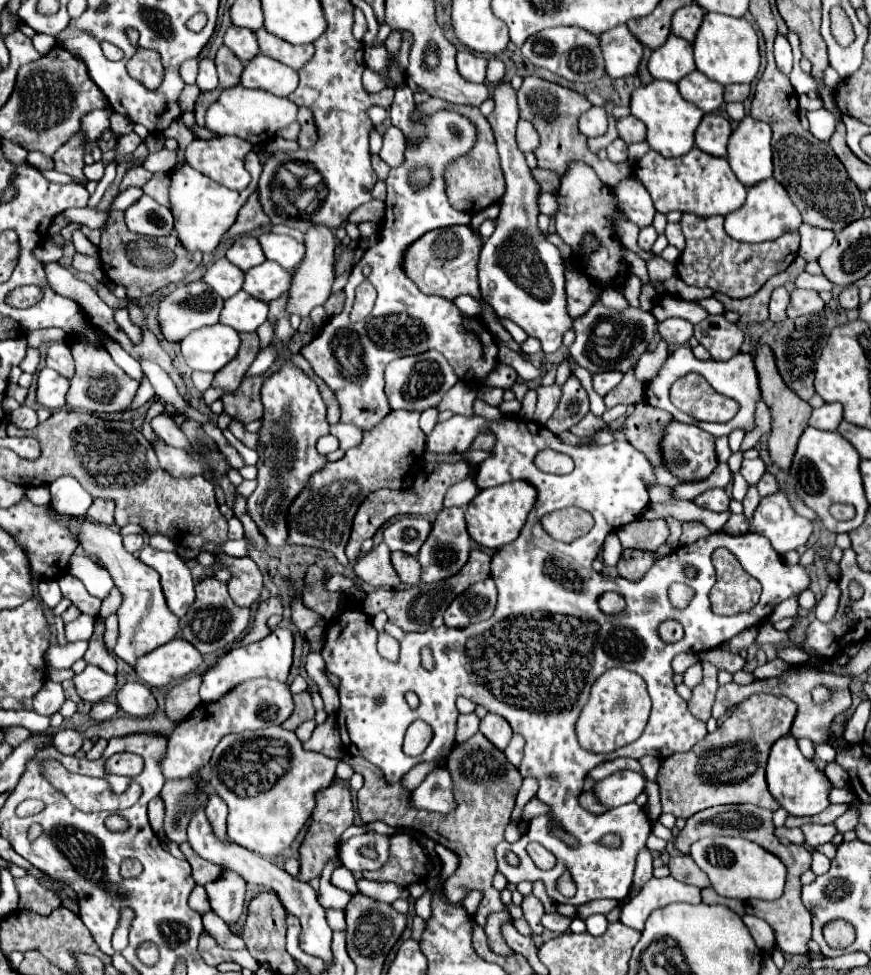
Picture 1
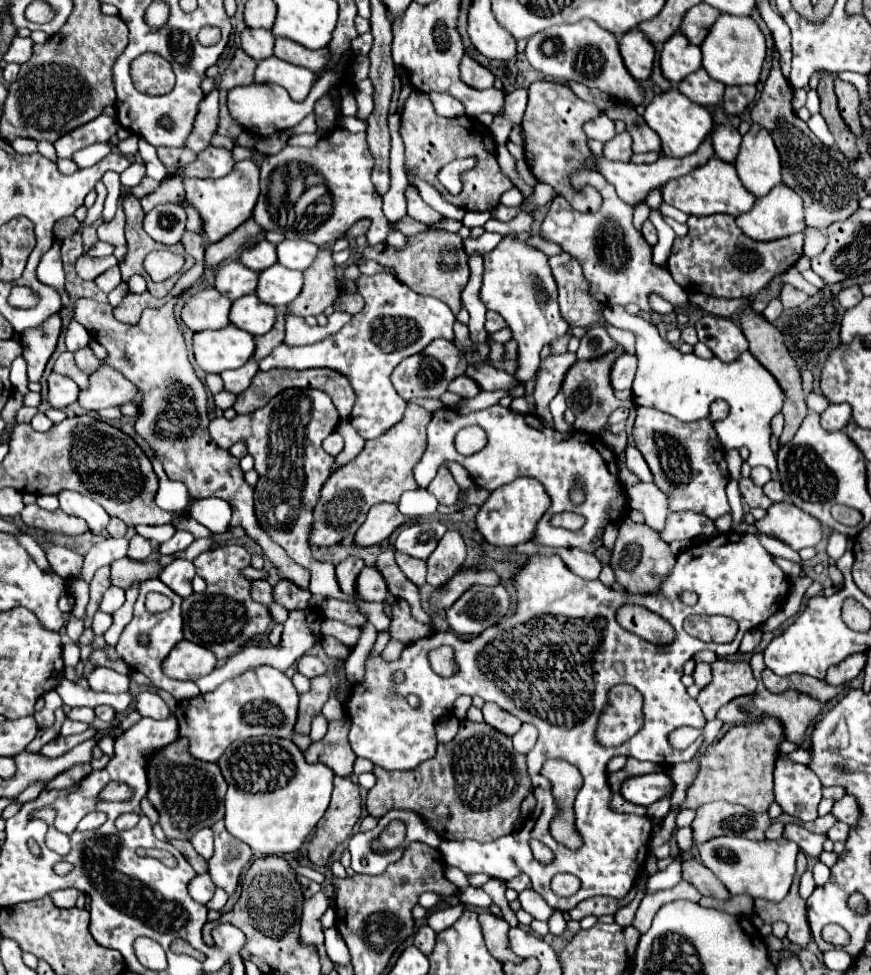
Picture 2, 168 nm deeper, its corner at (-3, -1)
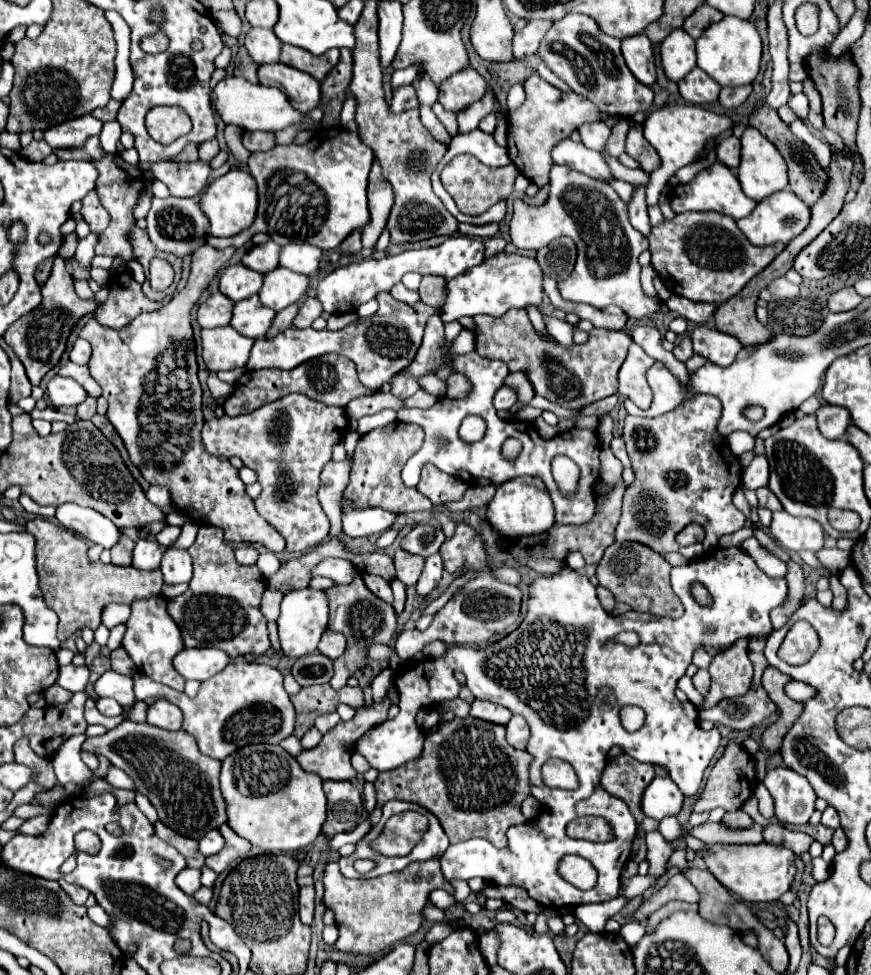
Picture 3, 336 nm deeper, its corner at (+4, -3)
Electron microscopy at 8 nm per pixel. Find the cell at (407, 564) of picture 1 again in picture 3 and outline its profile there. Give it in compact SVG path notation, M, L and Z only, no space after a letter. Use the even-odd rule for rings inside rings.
M396 550L394 554L394 566L396 566L396 578L404 582L406 586L414 586L422 574L424 558L412 556L404 550Z

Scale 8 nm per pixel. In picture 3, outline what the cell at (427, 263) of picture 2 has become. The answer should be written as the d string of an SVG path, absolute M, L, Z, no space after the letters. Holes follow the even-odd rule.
M422 276L420 300L428 306L442 308L446 304L446 280L440 276Z

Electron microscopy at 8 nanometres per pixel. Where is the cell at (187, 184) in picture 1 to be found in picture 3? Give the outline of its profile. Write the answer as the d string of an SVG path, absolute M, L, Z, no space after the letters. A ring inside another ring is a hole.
M234 168L228 174L216 178L208 190L200 196L200 210L210 220L212 236L236 236L244 228L248 228L256 216L258 196L256 196L256 180L244 168Z

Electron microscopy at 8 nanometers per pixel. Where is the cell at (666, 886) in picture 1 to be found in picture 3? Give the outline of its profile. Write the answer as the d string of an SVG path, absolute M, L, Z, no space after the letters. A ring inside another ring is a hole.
M678 872L668 878L668 882L656 890L650 898L646 898L638 910L634 912L634 920L640 924L646 924L650 914L668 904L670 900L684 900L684 902L698 902L698 890Z

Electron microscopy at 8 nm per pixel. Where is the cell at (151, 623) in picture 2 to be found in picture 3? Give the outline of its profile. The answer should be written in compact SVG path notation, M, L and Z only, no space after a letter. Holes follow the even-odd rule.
M154 596L152 600L134 600L130 604L132 614L126 622L126 634L122 640L122 648L130 654L134 664L148 678L182 692L184 690L184 678L180 678L180 674L174 670L172 658L180 650L184 650L184 644L182 644L182 636L180 636L176 622L168 616L166 604L168 604L168 600L164 596Z

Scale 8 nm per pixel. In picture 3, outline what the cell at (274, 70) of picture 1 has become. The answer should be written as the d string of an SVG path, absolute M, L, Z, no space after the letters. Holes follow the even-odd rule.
M282 62L262 64L258 68L258 78L262 86L280 88L290 104L304 114L320 104L320 82L292 66L286 66Z

